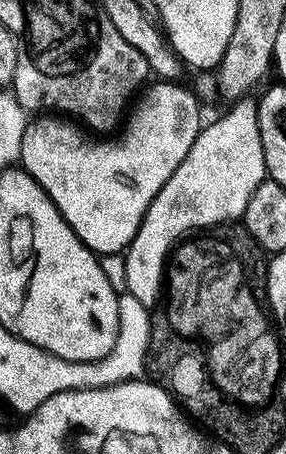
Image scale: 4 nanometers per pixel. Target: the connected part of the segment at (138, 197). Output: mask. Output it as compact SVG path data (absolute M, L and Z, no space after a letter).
M162 82L159 86L153 86L154 85L151 85L149 89L141 95L141 98L143 97L142 103L140 103L140 98L137 105L133 107L132 113L129 115L128 121L125 123L124 129L121 131L121 134L123 134L122 139L120 139L119 142L106 142L110 140L90 142L89 136L91 137L91 135L87 133L85 129L79 128L73 121L63 120L58 116L39 117L42 118L39 122L38 119L31 121L29 128L26 129L21 165L24 167L26 173L33 176L34 179L40 184L40 188L44 188L44 192L48 192L48 196L54 201L56 208L64 216L64 220L68 220L68 224L72 229L74 229L76 236L80 236L80 240L83 244L99 256L118 253L118 255L121 255L123 252L130 249L130 246L134 243L134 237L136 237L140 232L142 221L146 218L148 208L154 202L154 197L156 197L157 194L164 188L164 184L168 184L168 180L172 180L172 172L176 172L176 168L180 168L180 164L184 164L184 156L188 156L188 152L192 152L192 144L196 144L196 140L204 128L204 121L202 122L202 110L200 108L202 106L200 105L198 95L193 89L188 88L188 90L185 90L184 87L177 86L174 82Z

